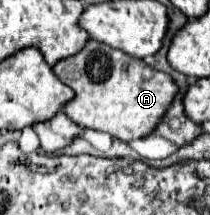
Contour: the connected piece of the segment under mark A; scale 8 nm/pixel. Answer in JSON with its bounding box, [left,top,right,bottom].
[53,40,179,142]

